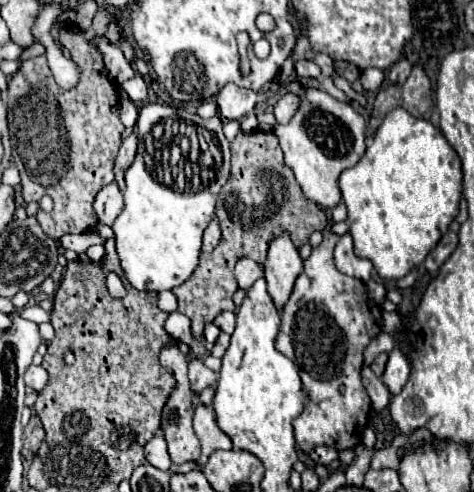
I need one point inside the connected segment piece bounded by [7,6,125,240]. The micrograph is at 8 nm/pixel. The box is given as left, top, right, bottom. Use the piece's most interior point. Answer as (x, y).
(64, 142)

